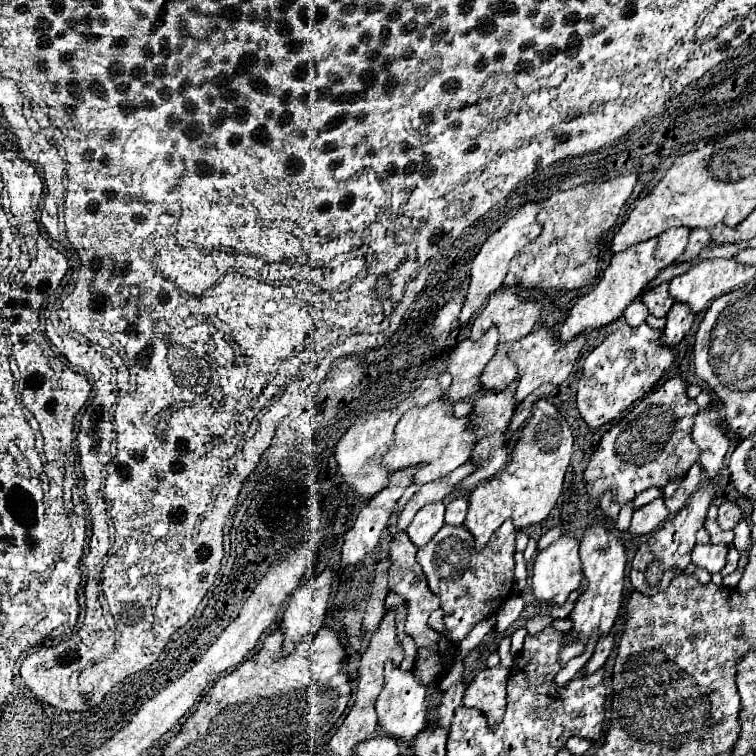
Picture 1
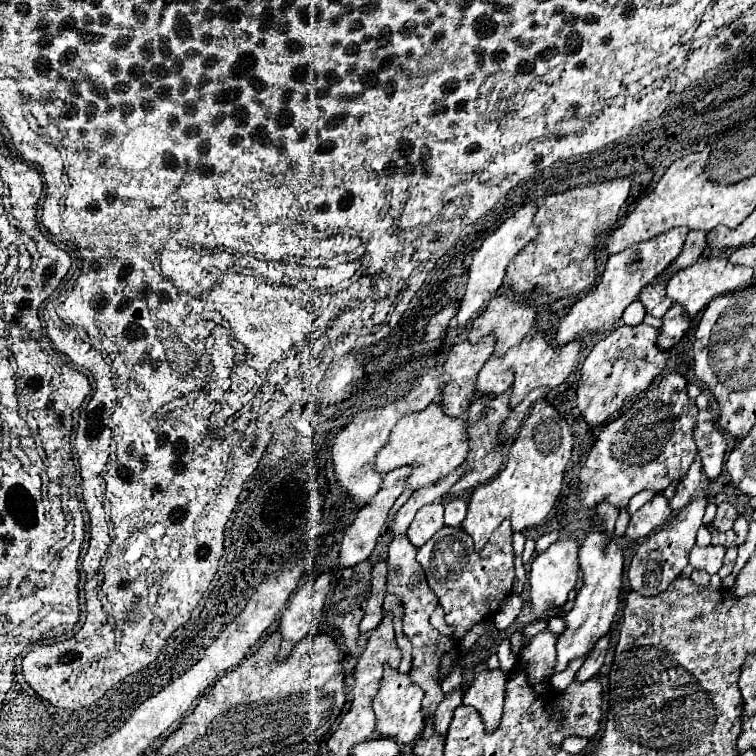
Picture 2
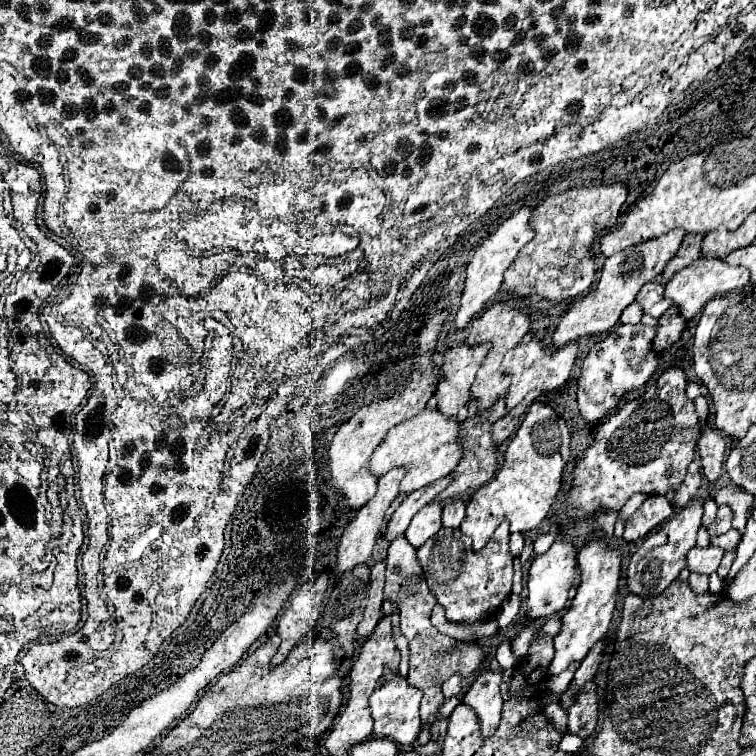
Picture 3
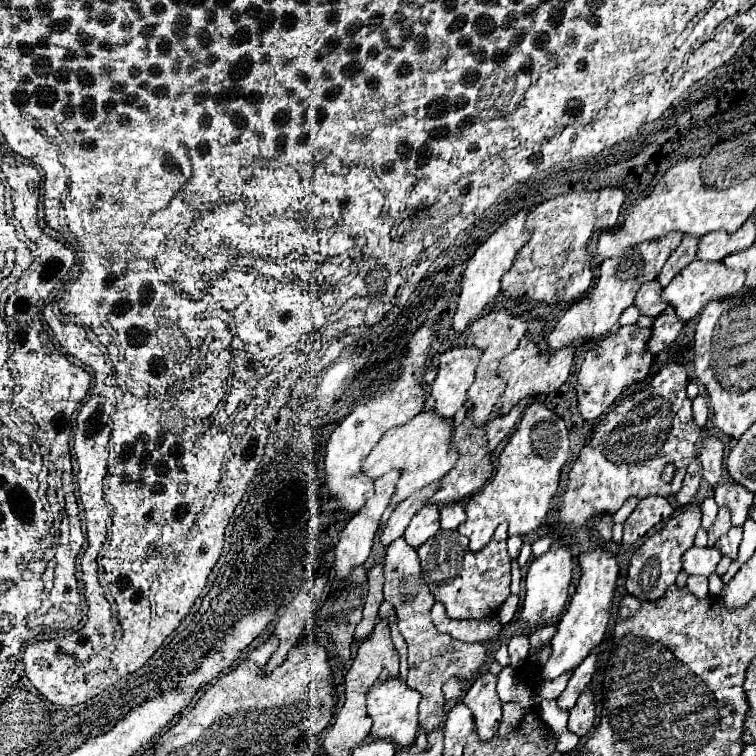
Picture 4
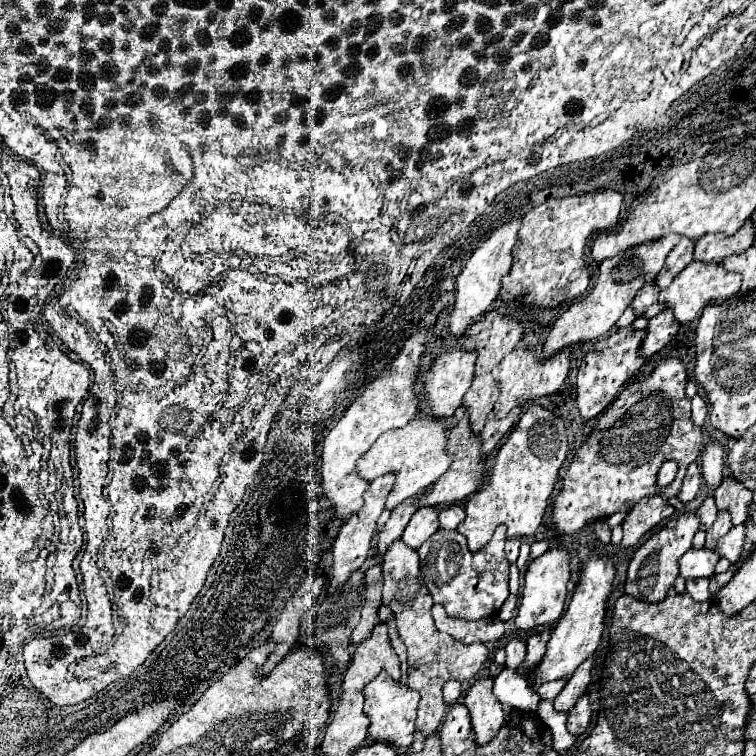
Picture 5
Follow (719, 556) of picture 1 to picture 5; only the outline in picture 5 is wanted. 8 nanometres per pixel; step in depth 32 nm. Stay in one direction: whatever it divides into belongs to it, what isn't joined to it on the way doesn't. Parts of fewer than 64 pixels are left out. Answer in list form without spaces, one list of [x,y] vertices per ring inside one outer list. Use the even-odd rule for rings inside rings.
[[[690,548],[680,558],[680,574],[684,578],[710,578],[714,574],[714,566],[720,560],[716,550],[708,548]]]

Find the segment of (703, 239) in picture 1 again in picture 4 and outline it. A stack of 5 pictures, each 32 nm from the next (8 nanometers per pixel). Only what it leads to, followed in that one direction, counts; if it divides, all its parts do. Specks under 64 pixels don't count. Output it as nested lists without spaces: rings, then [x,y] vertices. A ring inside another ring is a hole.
[[[684,236],[680,246],[672,252],[672,256],[668,258],[668,264],[662,268],[660,276],[658,276],[658,282],[662,286],[668,286],[670,280],[684,268],[688,266],[692,260],[696,260],[696,248],[698,248],[698,242],[700,238],[694,238],[694,236]]]

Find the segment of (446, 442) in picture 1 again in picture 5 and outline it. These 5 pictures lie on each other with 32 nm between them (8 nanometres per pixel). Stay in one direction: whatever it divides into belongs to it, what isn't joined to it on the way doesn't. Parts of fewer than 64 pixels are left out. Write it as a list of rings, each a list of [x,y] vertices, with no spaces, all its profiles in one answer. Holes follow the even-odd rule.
[[[418,414],[404,428],[388,430],[386,434],[382,434],[376,440],[376,444],[358,460],[358,474],[366,480],[372,480],[388,472],[394,472],[396,482],[386,502],[386,508],[394,510],[398,504],[414,496],[418,490],[424,490],[426,486],[434,484],[450,468],[452,456],[446,452],[446,442],[448,442],[446,426],[440,424],[440,420],[430,414]]]

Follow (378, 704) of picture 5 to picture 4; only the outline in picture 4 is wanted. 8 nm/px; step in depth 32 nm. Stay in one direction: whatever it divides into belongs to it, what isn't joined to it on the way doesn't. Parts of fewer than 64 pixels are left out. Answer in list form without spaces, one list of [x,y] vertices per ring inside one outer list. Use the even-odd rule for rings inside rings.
[[[386,670],[380,674],[372,690],[368,692],[368,714],[374,720],[372,724],[372,736],[382,740],[392,740],[398,746],[410,746],[416,740],[418,732],[418,704],[420,704],[420,692],[410,688],[404,680],[392,678]]]

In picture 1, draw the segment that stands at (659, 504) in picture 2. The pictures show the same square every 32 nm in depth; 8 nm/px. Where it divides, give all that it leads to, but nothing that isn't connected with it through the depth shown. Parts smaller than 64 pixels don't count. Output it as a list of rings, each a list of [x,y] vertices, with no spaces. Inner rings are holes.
[[[658,498],[638,510],[634,510],[634,516],[632,516],[632,524],[630,524],[630,532],[636,534],[636,536],[642,536],[642,534],[648,534],[652,532],[654,528],[658,528],[666,518],[668,518],[668,508],[664,506],[664,500]]]

